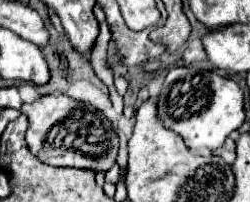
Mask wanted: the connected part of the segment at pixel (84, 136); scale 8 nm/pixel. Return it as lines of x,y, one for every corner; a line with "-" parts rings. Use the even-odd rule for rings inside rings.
63,93
43,95
33,103
23,103
21,111
29,117
29,129
25,135
27,145
31,153
39,157
43,163
95,171
107,171
115,163
119,139
103,111
87,103
75,101

